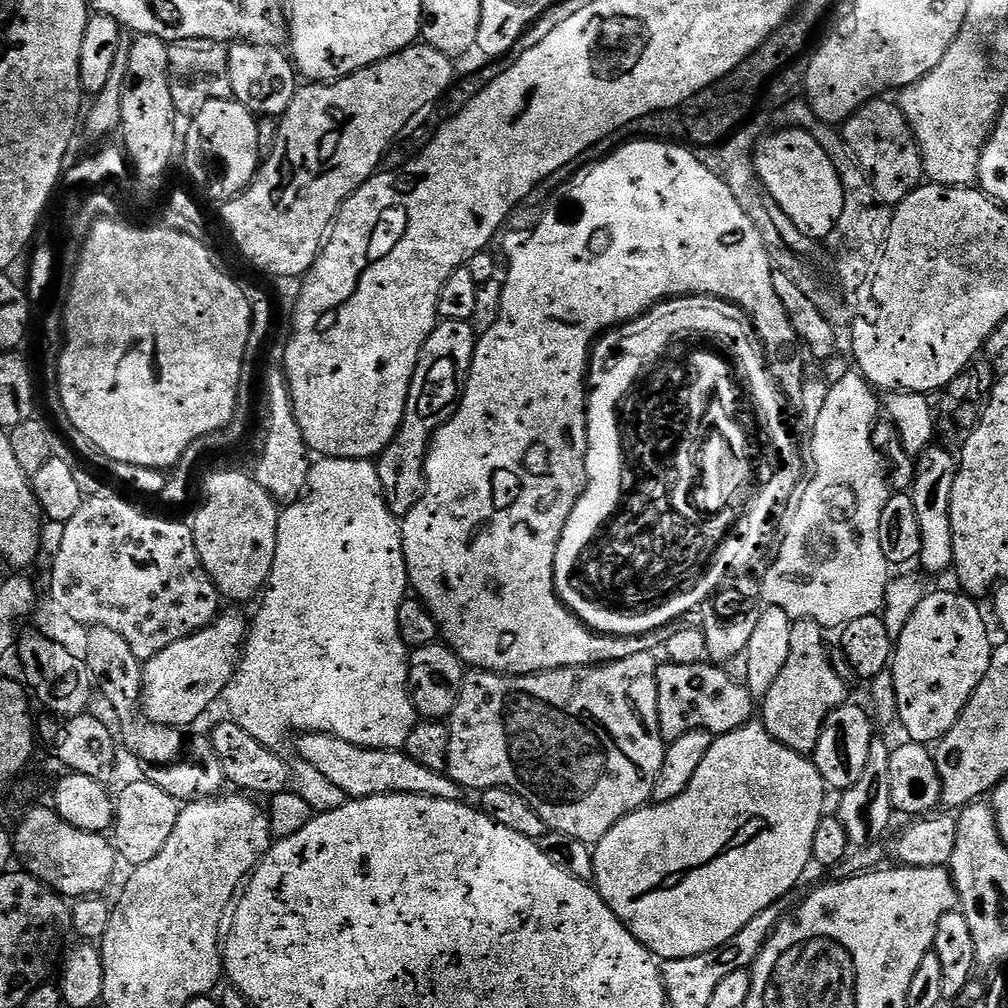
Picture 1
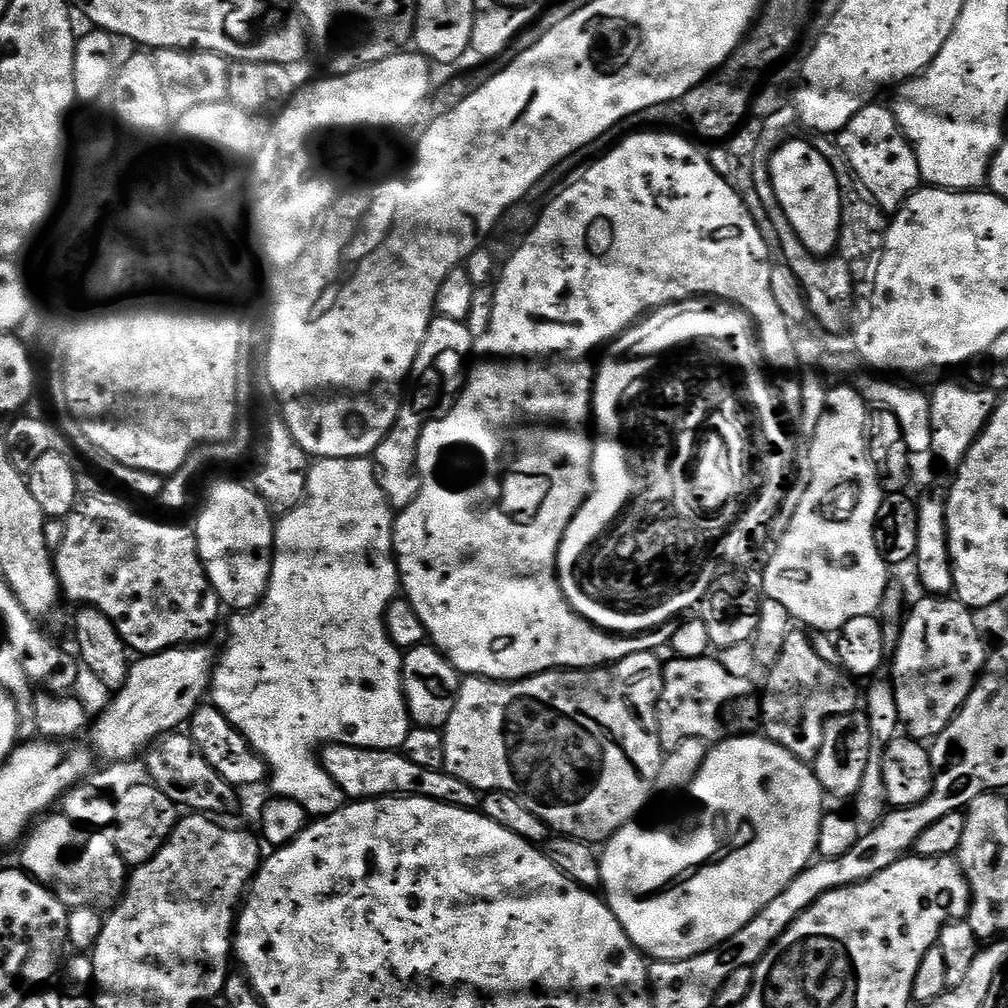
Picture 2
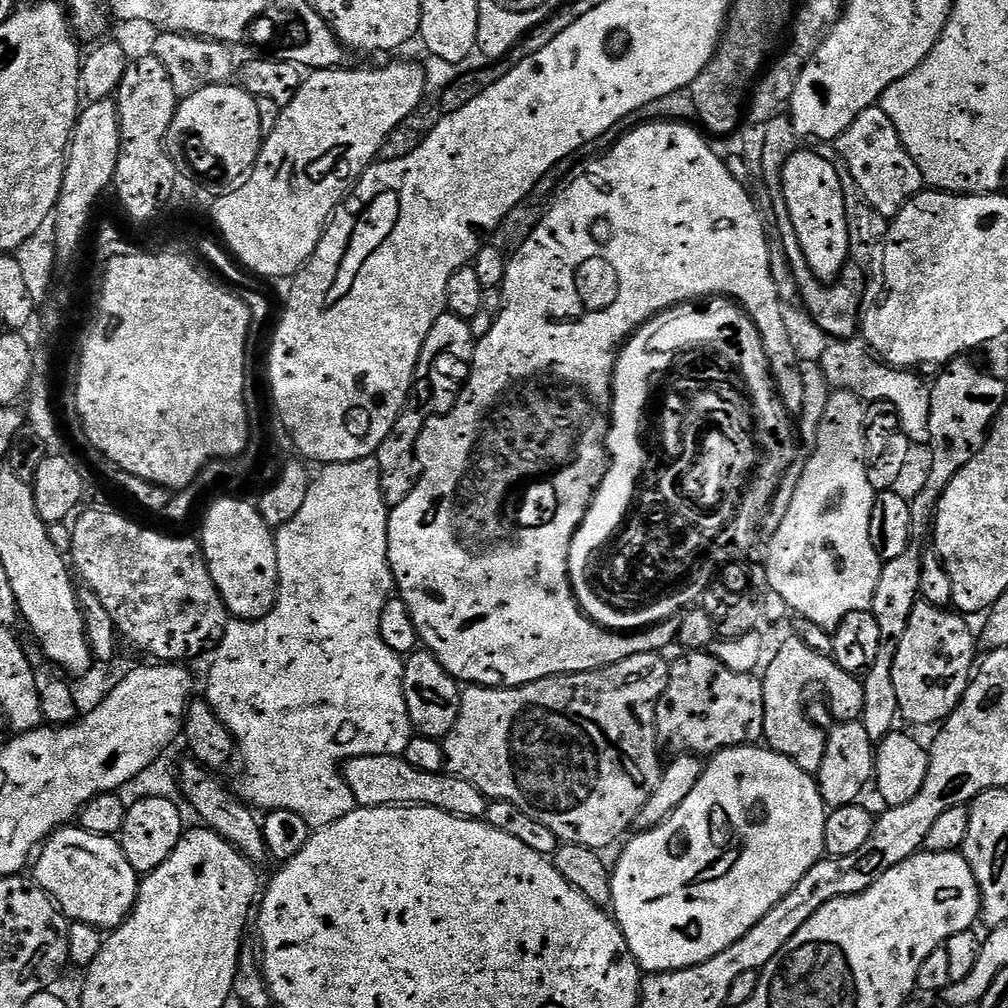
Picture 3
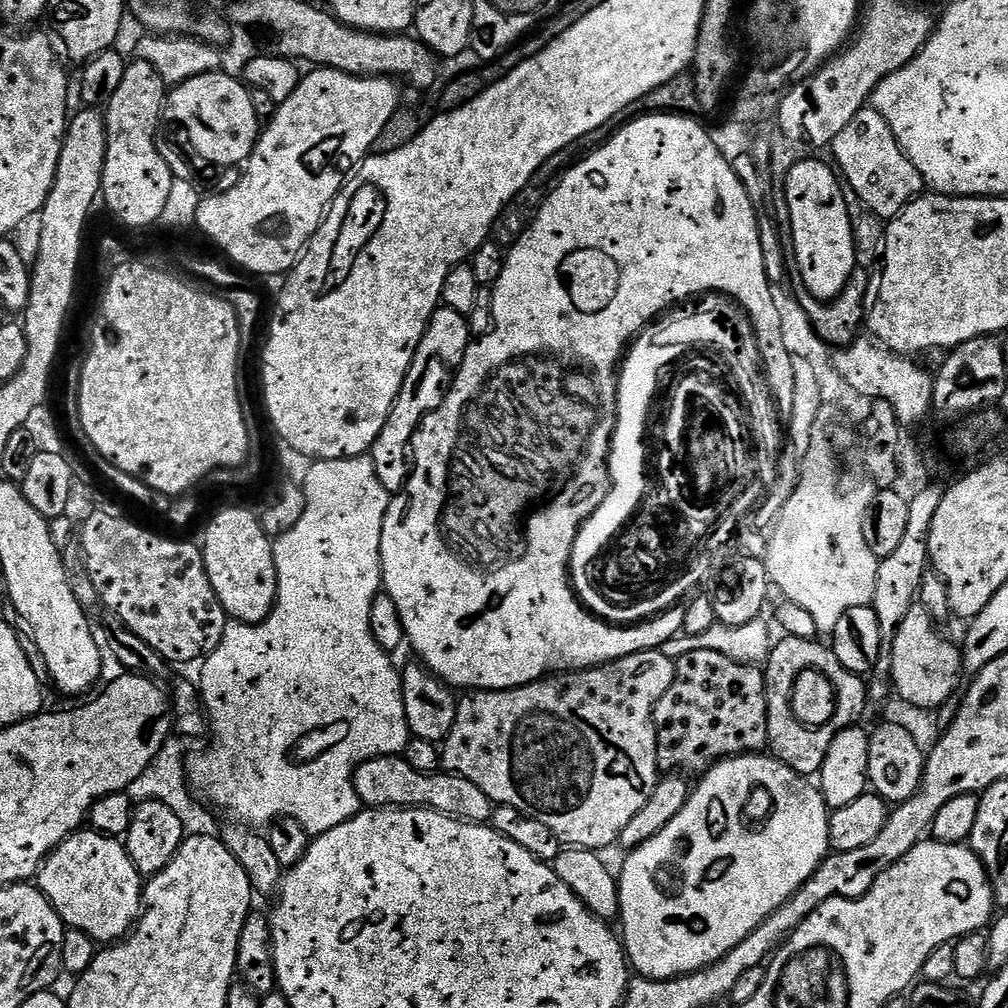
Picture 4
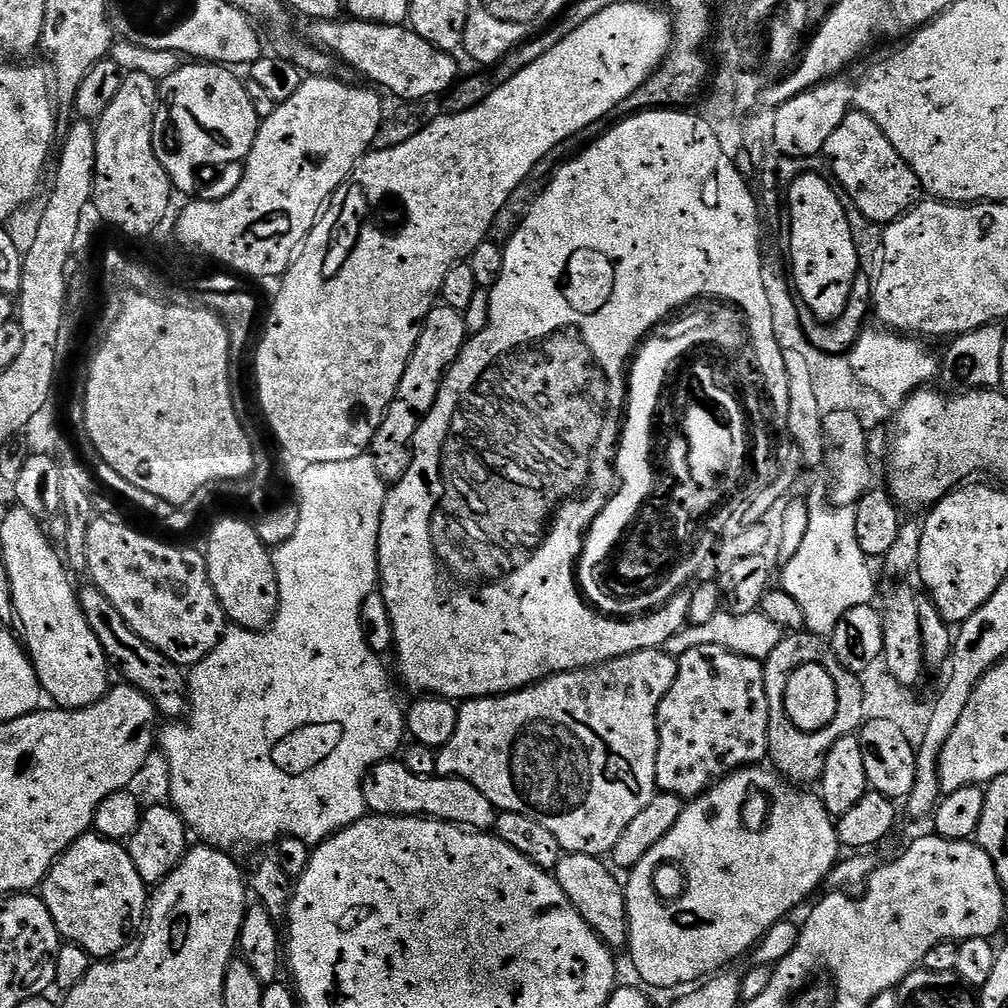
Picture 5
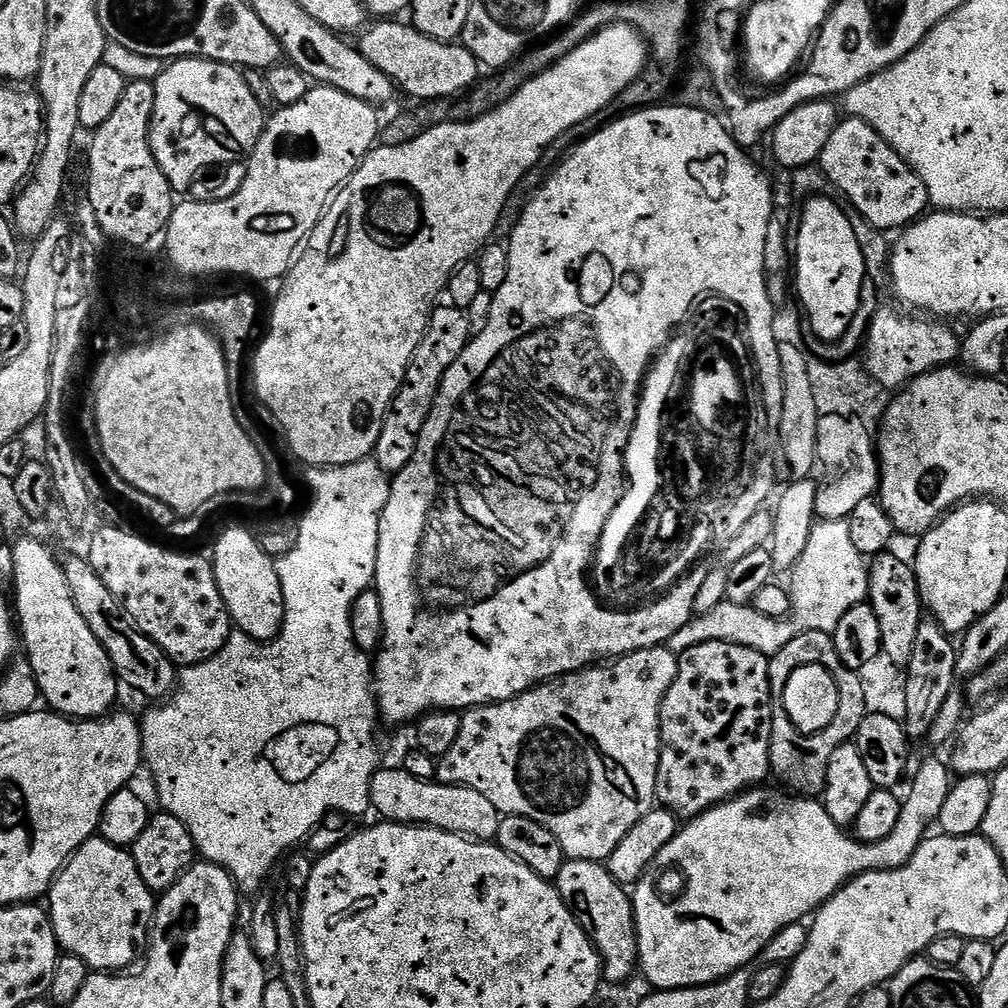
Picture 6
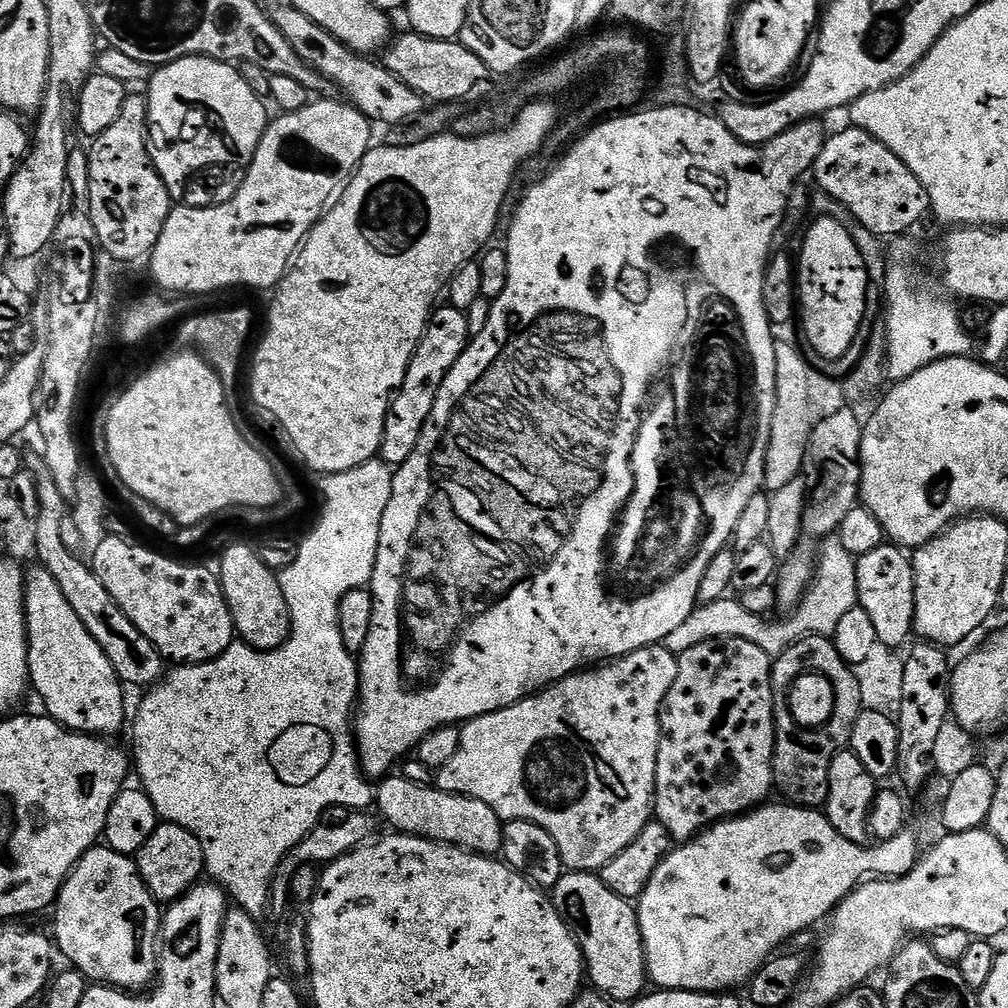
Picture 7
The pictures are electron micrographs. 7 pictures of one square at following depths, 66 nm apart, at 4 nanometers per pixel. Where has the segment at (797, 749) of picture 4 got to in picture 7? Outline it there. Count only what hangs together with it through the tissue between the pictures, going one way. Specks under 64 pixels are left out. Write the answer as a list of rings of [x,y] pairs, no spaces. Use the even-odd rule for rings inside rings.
[[[804,636],[787,648],[781,656],[775,657],[772,661],[772,714],[776,718],[776,745],[774,746],[774,758],[772,759],[772,779],[777,793],[781,792],[783,799],[789,804],[798,808],[823,809],[828,802],[828,787],[830,786],[830,762],[839,752],[849,747],[854,730],[854,722],[858,714],[864,708],[862,702],[862,690],[858,690],[858,678],[856,677],[853,665],[847,664],[838,654],[835,644],[827,636]],[[808,672],[816,672],[824,675],[833,687],[836,705],[829,720],[820,728],[801,728],[796,724],[791,710],[788,708],[788,692],[792,683],[800,675]]]

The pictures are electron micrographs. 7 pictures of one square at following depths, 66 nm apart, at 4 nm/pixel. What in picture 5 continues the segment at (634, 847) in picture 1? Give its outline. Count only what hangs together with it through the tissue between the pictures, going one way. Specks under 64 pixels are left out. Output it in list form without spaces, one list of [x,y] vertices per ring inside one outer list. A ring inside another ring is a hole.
[[[749,766],[733,772],[732,775],[724,777],[723,780],[712,785],[703,796],[696,797],[685,807],[684,812],[674,822],[674,826],[627,873],[626,899],[628,902],[628,942],[627,951],[632,951],[632,964],[636,967],[636,972],[645,980],[643,983],[649,989],[652,988],[676,988],[679,984],[695,985],[721,970],[727,969],[731,960],[736,960],[739,956],[747,957],[749,953],[763,940],[768,931],[780,921],[783,921],[819,884],[823,885],[832,872],[832,868],[842,856],[842,845],[836,833],[834,817],[824,808],[824,802],[819,795],[810,793],[800,786],[793,786],[783,776],[764,766]]]

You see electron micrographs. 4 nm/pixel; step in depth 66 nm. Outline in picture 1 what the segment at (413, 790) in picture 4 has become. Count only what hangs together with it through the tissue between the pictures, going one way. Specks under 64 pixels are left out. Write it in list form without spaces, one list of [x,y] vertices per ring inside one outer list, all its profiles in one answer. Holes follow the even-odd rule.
[[[302,732],[295,737],[295,740],[296,752],[308,763],[305,765],[311,771],[322,774],[322,778],[326,778],[326,782],[332,782],[337,793],[343,794],[345,792],[345,797],[388,796],[391,792],[401,792],[411,796],[429,796],[430,798],[442,798],[443,800],[461,799],[462,789],[459,784],[455,784],[443,772],[426,770],[426,766],[418,766],[418,762],[414,762],[414,758],[410,758],[403,750],[354,746],[329,732]]]

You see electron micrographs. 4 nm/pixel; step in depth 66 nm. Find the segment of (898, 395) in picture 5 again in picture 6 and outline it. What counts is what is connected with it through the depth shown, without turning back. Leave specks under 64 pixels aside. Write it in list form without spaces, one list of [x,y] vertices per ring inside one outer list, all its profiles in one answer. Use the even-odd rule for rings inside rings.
[[[877,314],[873,317],[870,323],[870,327],[867,329],[866,337],[868,336],[868,353],[865,356],[862,356],[863,363],[866,365],[866,371],[869,375],[873,377],[876,381],[878,381],[882,387],[889,390],[900,390],[905,386],[912,383],[912,381],[917,380],[918,377],[924,376],[927,372],[934,372],[938,368],[942,368],[948,365],[951,365],[953,361],[959,357],[960,354],[960,345],[962,343],[961,337],[958,335],[955,336],[954,333],[951,332],[950,329],[947,328],[947,323],[937,322],[932,318],[920,318],[924,320],[911,320],[908,316],[883,316],[883,314]]]

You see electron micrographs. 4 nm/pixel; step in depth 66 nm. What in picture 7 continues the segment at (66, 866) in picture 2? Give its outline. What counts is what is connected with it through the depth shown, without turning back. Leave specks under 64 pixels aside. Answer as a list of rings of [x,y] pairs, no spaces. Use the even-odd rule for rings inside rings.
[[[107,846],[91,848],[64,879],[64,885],[56,895],[55,912],[55,947],[59,955],[61,952],[69,960],[67,963],[79,971],[88,982],[93,985],[106,984],[110,988],[144,990],[157,979],[162,908],[144,885],[144,879],[140,877],[133,857],[118,854]]]

